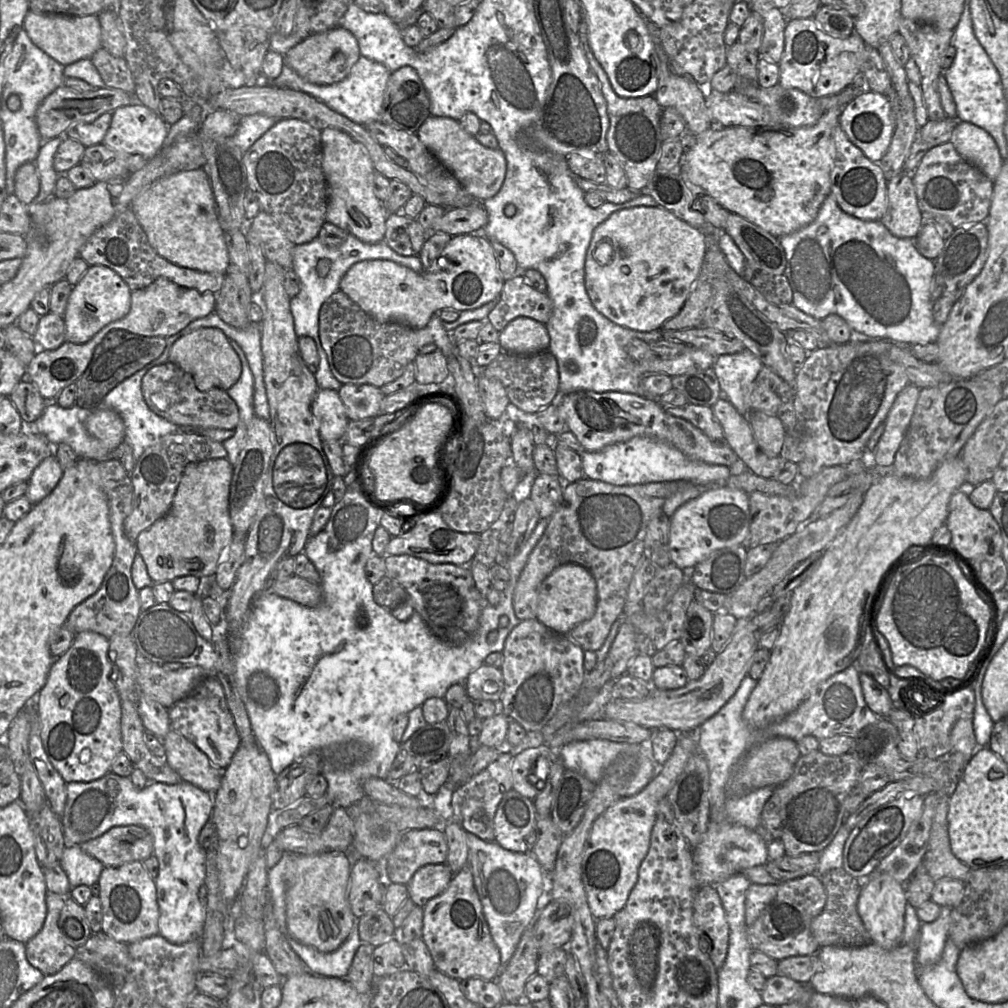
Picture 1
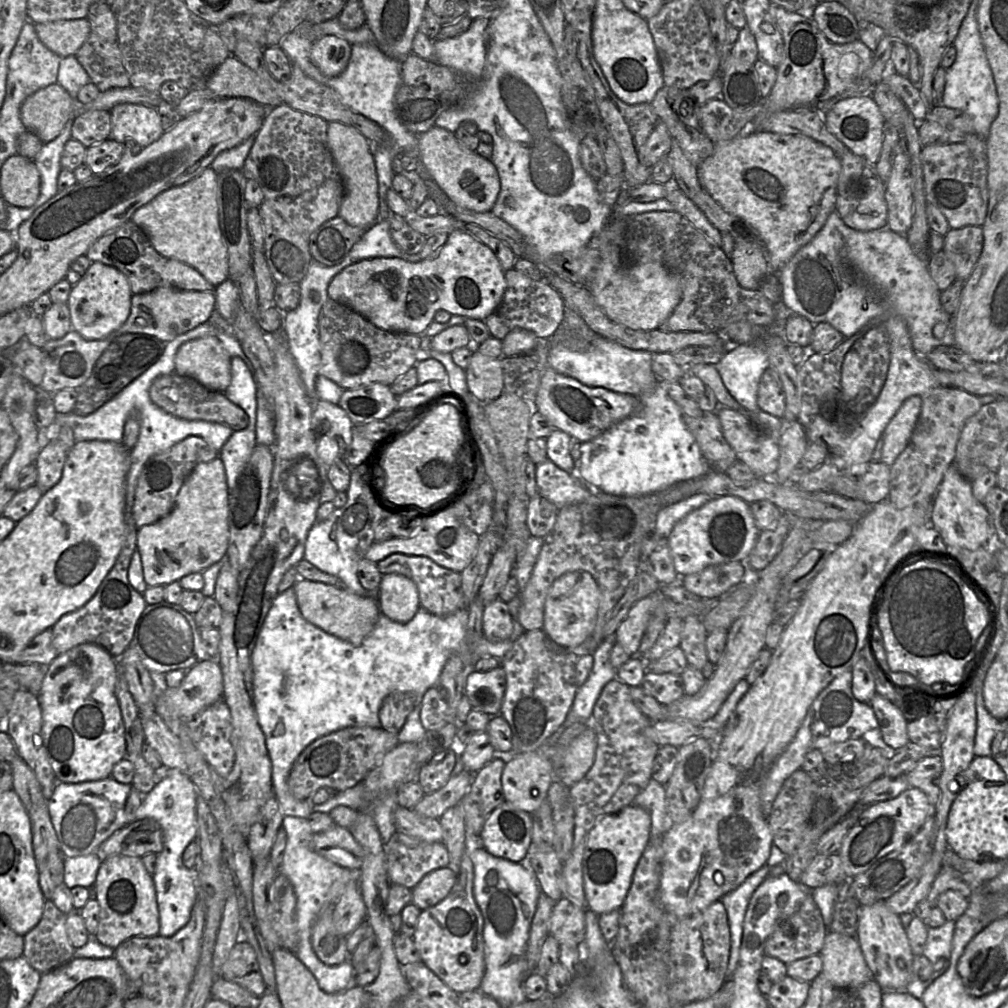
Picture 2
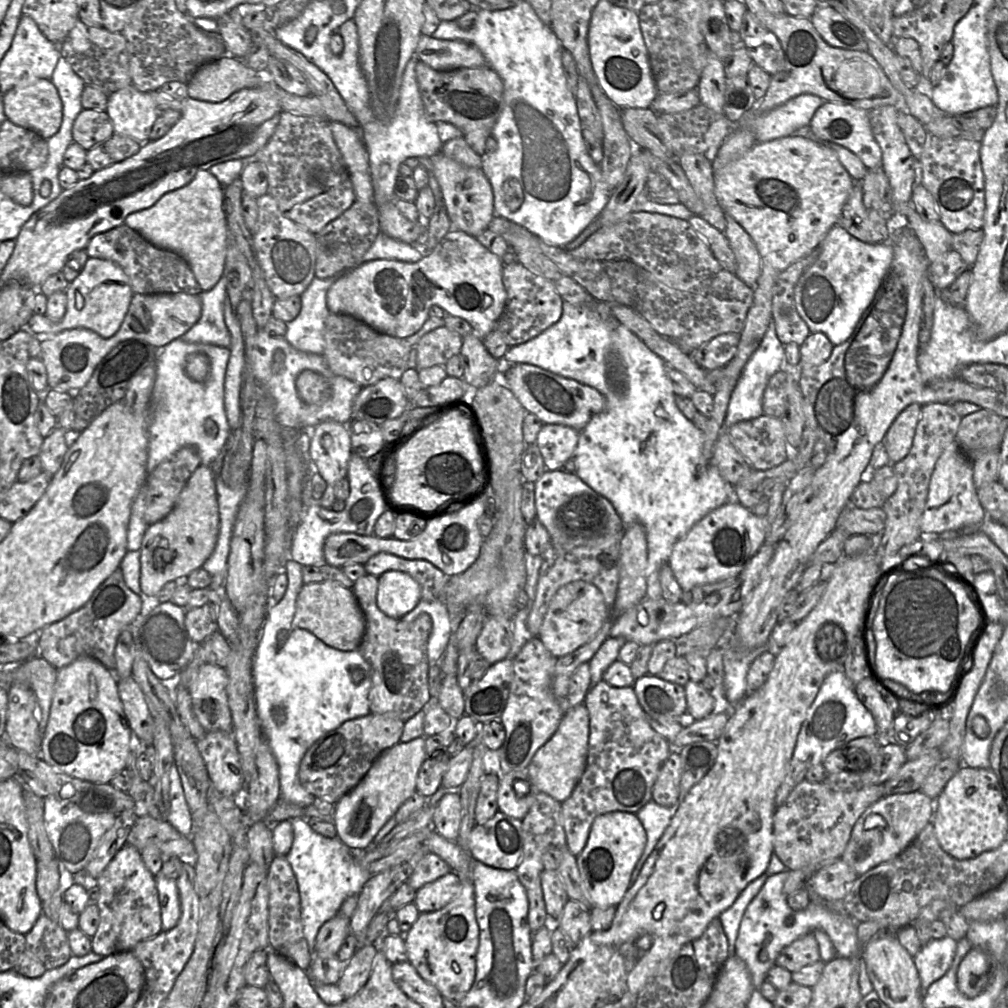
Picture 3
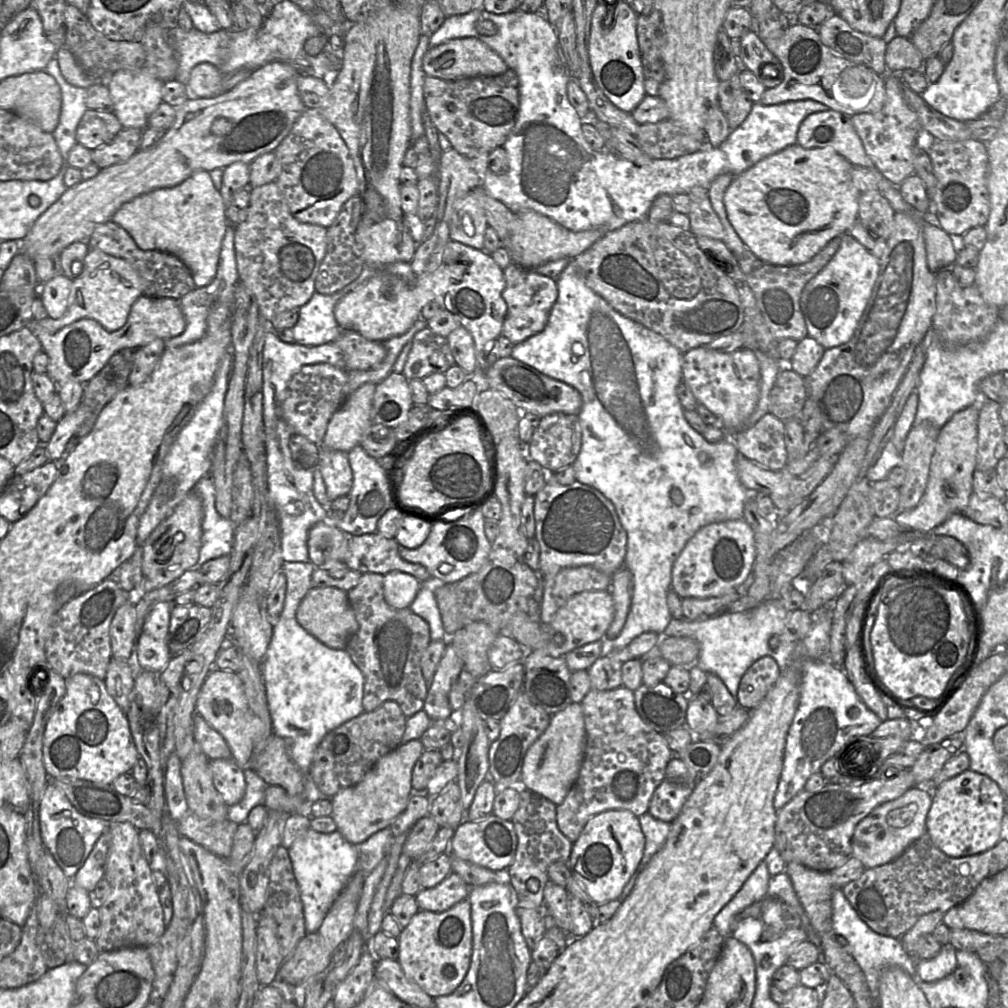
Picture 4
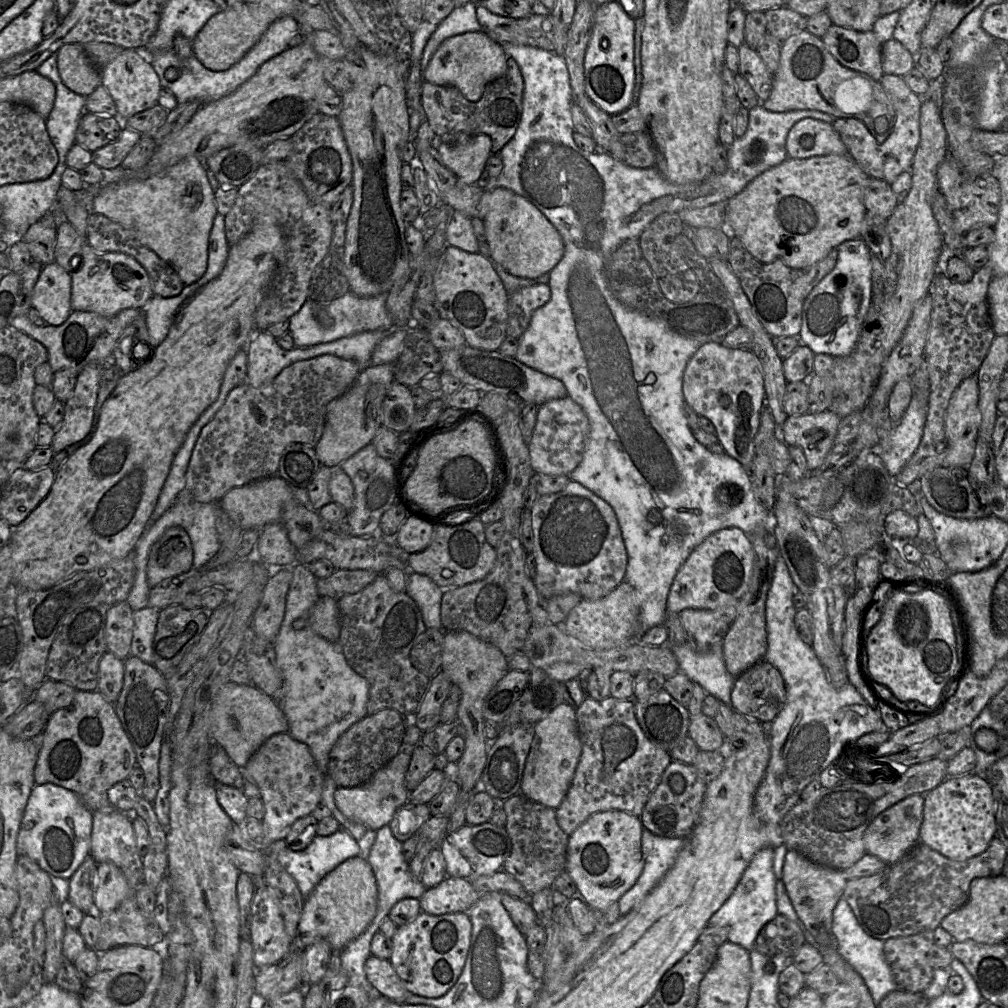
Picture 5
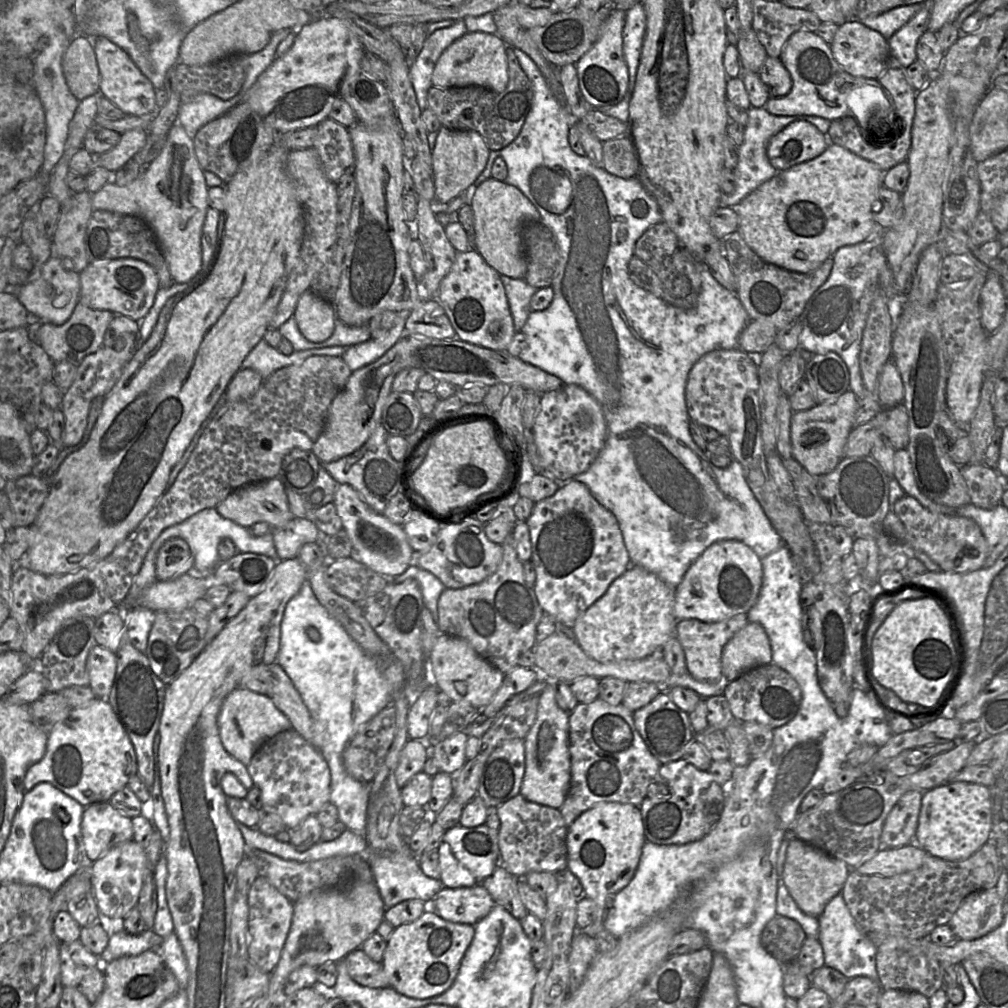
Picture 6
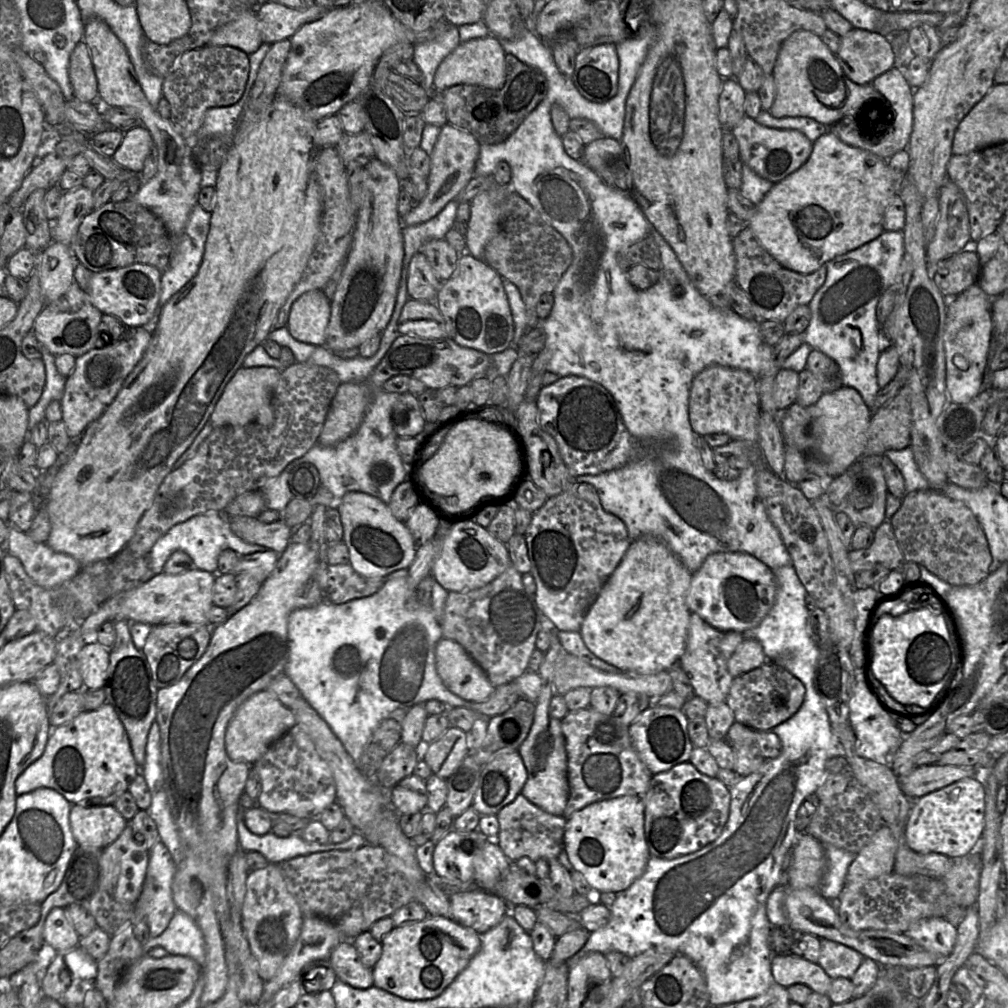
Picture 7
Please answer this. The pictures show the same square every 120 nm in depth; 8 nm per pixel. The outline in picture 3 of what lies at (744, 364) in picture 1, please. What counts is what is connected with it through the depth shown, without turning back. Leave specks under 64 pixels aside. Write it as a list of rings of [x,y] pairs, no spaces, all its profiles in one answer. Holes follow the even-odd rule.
[[[771,320],[759,347],[745,364],[733,389],[725,417],[724,429],[728,430],[740,421],[751,420],[763,415],[762,400],[767,383],[776,372],[785,368],[784,349],[784,345],[778,339],[775,325]]]

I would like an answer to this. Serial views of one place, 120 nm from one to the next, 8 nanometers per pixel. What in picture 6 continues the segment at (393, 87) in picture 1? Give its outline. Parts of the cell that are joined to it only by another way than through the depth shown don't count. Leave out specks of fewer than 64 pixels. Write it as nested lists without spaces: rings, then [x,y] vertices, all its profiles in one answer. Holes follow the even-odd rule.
[[[506,48],[508,83],[501,92],[480,86],[439,88],[433,86],[427,95],[427,108],[437,116],[441,126],[452,130],[473,130],[481,135],[490,151],[501,150],[519,134],[531,109],[532,83],[520,66],[513,48]]]

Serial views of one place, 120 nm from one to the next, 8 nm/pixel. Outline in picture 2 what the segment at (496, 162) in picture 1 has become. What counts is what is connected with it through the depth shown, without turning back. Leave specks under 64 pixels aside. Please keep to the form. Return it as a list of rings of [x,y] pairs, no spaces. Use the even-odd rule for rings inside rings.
[[[436,125],[419,135],[418,157],[426,172],[457,206],[475,212],[492,210],[500,192],[500,177],[491,159],[465,148],[453,132]]]

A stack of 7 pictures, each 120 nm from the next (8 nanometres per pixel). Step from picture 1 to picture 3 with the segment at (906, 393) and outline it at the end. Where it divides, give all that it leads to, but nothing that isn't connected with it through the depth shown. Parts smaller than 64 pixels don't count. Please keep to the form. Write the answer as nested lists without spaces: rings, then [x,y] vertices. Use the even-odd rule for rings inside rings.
[[[918,403],[908,405],[887,430],[883,442],[891,464],[902,460],[908,454],[919,421],[921,406]]]

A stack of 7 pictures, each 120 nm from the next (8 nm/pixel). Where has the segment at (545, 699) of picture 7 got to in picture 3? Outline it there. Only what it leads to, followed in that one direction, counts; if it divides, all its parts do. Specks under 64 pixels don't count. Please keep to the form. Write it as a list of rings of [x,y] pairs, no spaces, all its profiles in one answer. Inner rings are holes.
[[[583,703],[571,707],[562,717],[555,733],[534,754],[527,770],[532,782],[559,802],[564,802],[581,779],[587,764],[589,712]]]

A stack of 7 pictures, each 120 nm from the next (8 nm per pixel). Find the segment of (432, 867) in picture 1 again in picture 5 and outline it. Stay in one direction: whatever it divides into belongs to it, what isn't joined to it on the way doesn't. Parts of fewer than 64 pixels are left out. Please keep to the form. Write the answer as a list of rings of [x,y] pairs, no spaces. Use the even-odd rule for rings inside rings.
[[[447,876],[437,886],[426,889],[419,904],[422,912],[433,916],[468,913],[480,895],[469,879]]]

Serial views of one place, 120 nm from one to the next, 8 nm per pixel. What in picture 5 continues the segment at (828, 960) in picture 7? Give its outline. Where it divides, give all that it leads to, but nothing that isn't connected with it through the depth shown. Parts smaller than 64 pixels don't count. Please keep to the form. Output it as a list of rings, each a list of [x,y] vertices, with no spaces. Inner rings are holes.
[[[843,897],[839,899],[833,911],[832,933],[836,938],[840,955],[864,979],[876,1006],[887,994],[899,989],[885,960],[884,941],[869,936],[862,929],[851,907]]]

